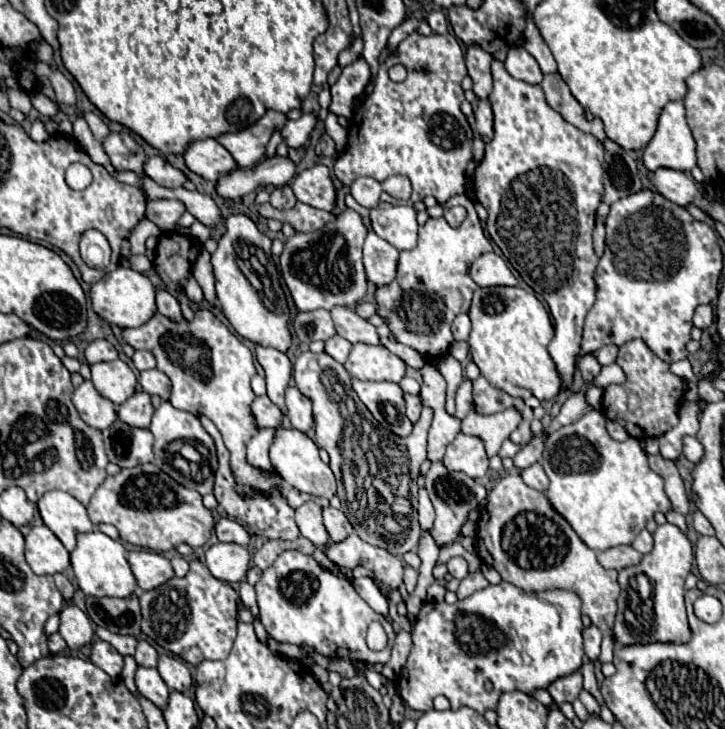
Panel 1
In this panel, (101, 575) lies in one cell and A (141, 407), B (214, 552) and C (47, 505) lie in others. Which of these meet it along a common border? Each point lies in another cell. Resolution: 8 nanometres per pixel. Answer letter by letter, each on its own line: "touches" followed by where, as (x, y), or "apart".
A: apart
B: apart
C: touches (76, 538)

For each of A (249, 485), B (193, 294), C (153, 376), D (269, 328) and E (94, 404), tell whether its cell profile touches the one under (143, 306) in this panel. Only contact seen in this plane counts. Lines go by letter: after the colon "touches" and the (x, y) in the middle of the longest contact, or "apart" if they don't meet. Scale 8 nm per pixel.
A: touches (141, 325)
B: apart
C: apart
D: apart
E: apart

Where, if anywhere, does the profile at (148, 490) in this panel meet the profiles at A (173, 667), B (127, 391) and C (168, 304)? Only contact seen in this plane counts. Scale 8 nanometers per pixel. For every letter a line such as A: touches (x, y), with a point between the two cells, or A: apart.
A: apart
B: apart
C: apart

